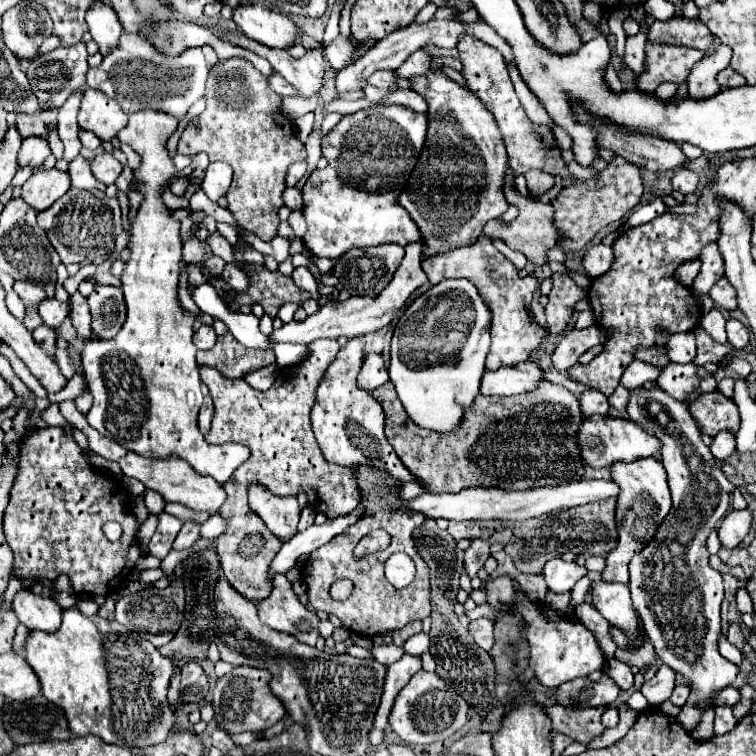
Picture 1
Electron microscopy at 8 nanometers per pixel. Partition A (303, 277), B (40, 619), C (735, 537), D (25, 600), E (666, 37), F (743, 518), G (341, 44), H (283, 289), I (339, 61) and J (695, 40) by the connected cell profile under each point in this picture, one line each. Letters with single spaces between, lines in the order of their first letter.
A
B D
C F
E J
G I
H

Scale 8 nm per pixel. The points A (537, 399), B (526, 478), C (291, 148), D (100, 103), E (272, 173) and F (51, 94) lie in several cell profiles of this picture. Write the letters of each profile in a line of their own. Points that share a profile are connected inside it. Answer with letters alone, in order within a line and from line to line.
A B
C E
D
F

